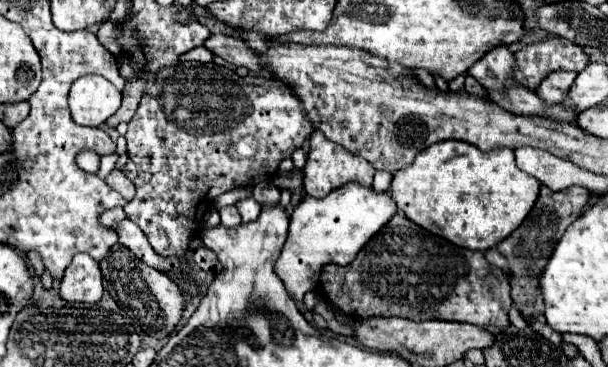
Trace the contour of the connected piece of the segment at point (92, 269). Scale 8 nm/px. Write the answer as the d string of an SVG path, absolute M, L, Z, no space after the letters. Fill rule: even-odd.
M77 254L61 278L59 294L65 302L99 302L103 296L99 264L89 254Z

